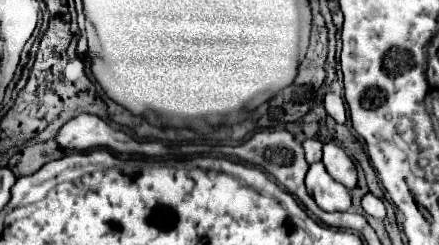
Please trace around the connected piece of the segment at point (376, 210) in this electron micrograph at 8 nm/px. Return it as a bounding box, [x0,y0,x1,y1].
[362,194,386,218]

